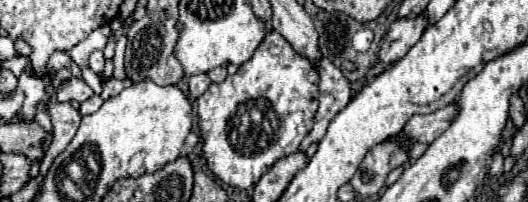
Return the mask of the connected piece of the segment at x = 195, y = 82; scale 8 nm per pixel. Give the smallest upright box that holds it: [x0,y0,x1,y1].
[188,74,211,98]

